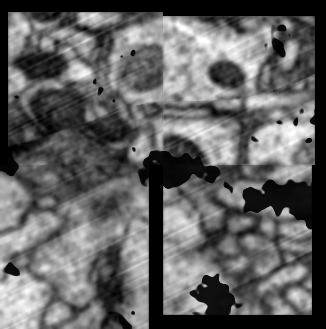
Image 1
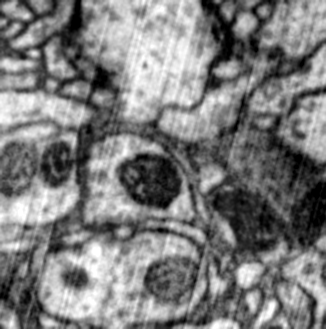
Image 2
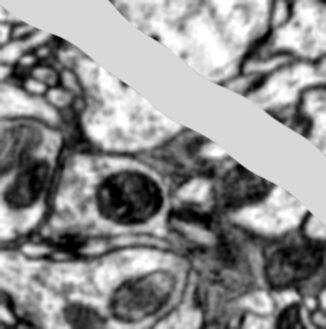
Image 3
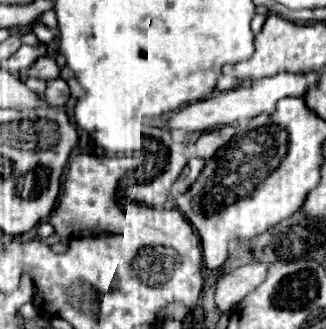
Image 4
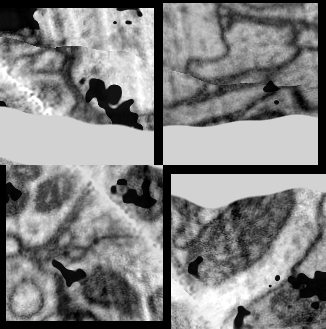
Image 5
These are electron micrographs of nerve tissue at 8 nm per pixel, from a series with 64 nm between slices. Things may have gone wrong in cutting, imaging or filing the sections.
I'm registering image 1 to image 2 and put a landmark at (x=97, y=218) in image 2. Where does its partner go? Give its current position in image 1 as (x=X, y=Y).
(x=233, y=122)

